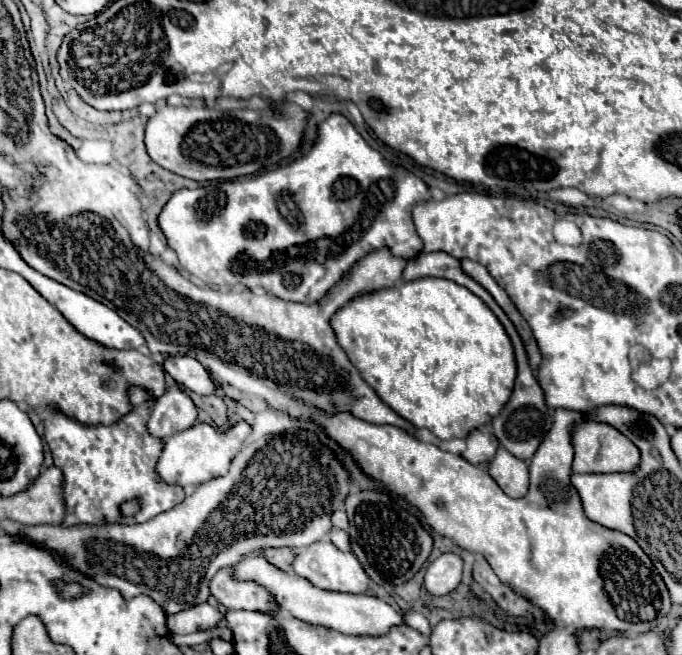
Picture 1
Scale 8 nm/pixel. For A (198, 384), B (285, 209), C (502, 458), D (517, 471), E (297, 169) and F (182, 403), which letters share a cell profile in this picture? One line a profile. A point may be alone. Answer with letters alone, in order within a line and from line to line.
A
B E
C D
F

